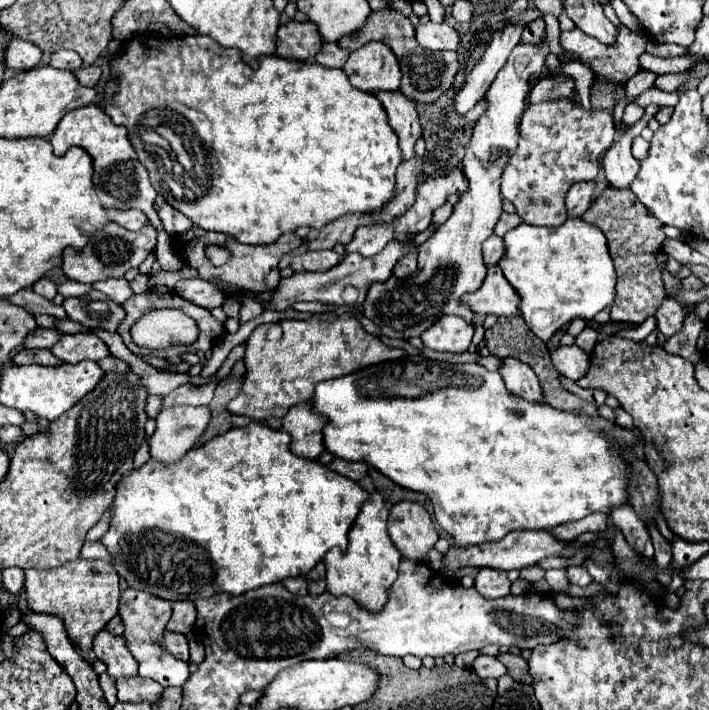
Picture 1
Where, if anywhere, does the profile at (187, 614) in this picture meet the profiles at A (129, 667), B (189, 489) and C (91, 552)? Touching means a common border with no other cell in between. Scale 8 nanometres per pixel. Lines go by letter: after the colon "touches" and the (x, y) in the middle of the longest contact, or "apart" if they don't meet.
A: apart
B: touches (183, 600)
C: apart

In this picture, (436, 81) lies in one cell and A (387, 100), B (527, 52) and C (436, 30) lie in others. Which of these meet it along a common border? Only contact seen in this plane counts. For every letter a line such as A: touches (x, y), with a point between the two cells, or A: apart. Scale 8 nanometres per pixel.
A: touches (407, 96)
B: apart
C: touches (424, 48)

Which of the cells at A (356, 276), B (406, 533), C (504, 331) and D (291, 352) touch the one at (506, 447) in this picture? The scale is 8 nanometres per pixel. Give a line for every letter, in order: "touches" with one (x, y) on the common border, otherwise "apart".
A: apart
B: touches (434, 521)
C: touches (570, 411)
D: touches (352, 372)

